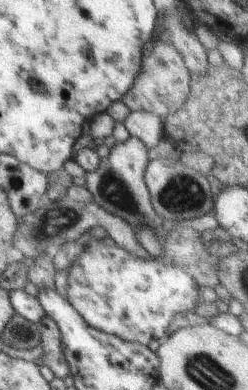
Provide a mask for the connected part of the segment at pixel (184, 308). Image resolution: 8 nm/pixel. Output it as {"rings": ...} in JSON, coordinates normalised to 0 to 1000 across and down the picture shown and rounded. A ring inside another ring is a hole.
{"rings":[[[375,610],[282,685],[262,767],[363,838],[512,877],[601,887],[613,869],[649,877],[677,864],[690,828],[710,810],[782,803],[798,782],[819,777],[802,741],[798,723],[770,710],[762,695],[698,672],[661,667],[649,674],[613,656],[569,664],[476,626],[423,628],[411,613]]]}

